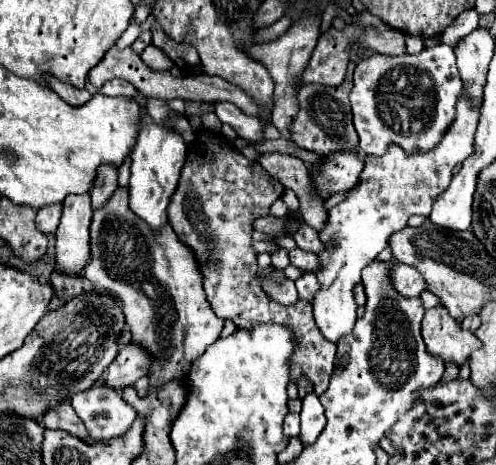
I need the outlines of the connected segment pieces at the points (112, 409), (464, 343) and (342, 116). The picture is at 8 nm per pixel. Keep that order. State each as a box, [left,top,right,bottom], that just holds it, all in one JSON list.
[[70,383,136,439],[422,305,478,365],[290,63,358,155]]

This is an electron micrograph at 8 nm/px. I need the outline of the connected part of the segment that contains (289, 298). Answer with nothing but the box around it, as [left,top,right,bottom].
[262,269,298,305]

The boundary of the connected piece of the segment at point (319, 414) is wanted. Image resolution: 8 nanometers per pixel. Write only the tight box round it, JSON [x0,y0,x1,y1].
[300,393,326,445]

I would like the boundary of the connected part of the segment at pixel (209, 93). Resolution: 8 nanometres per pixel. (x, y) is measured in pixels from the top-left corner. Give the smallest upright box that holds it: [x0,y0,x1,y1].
[88,47,262,119]

